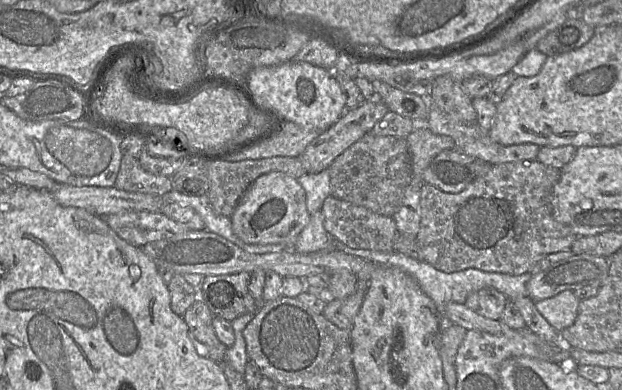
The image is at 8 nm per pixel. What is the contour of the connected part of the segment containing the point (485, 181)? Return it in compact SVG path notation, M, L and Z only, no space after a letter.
M535 161L493 164L490 170L470 183L460 193L447 193L423 183L420 188L420 229L416 235L421 261L445 273L469 268L508 275L522 275L547 255L570 250L578 238L573 229L556 221L552 215L552 192L561 169Z

